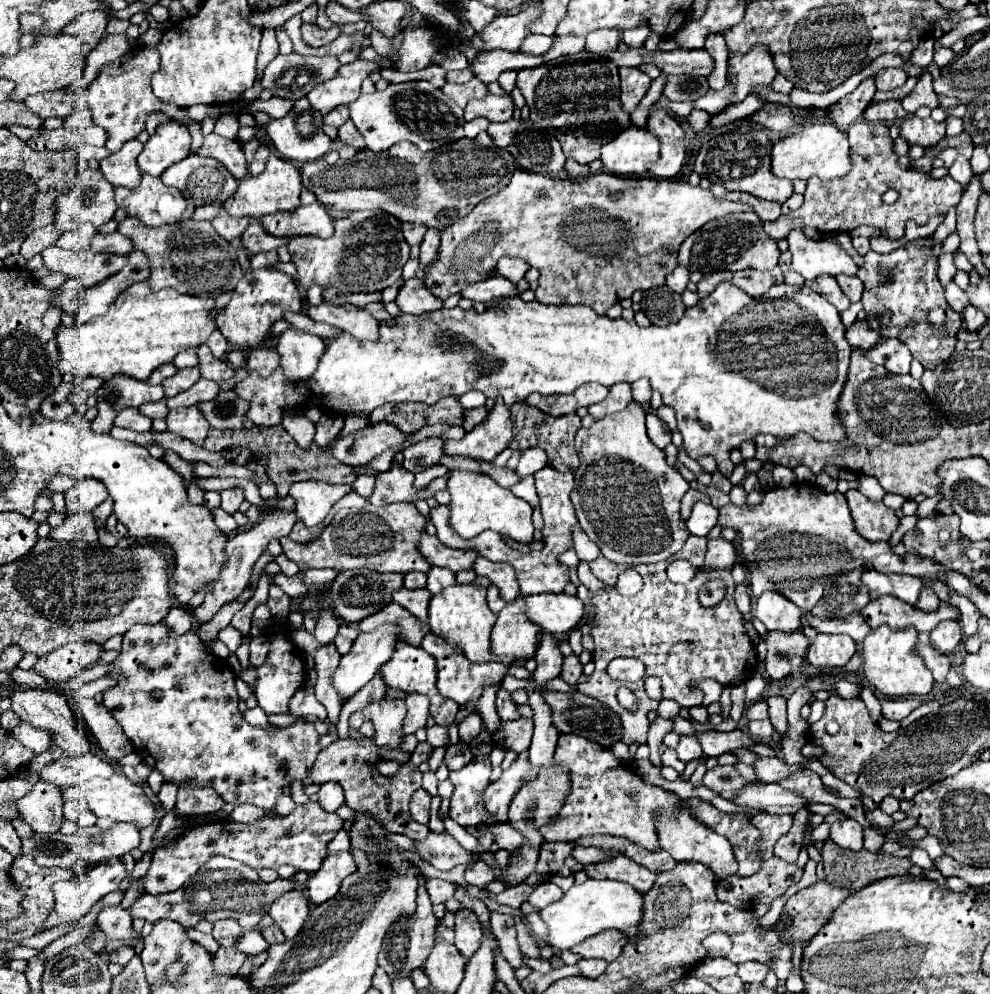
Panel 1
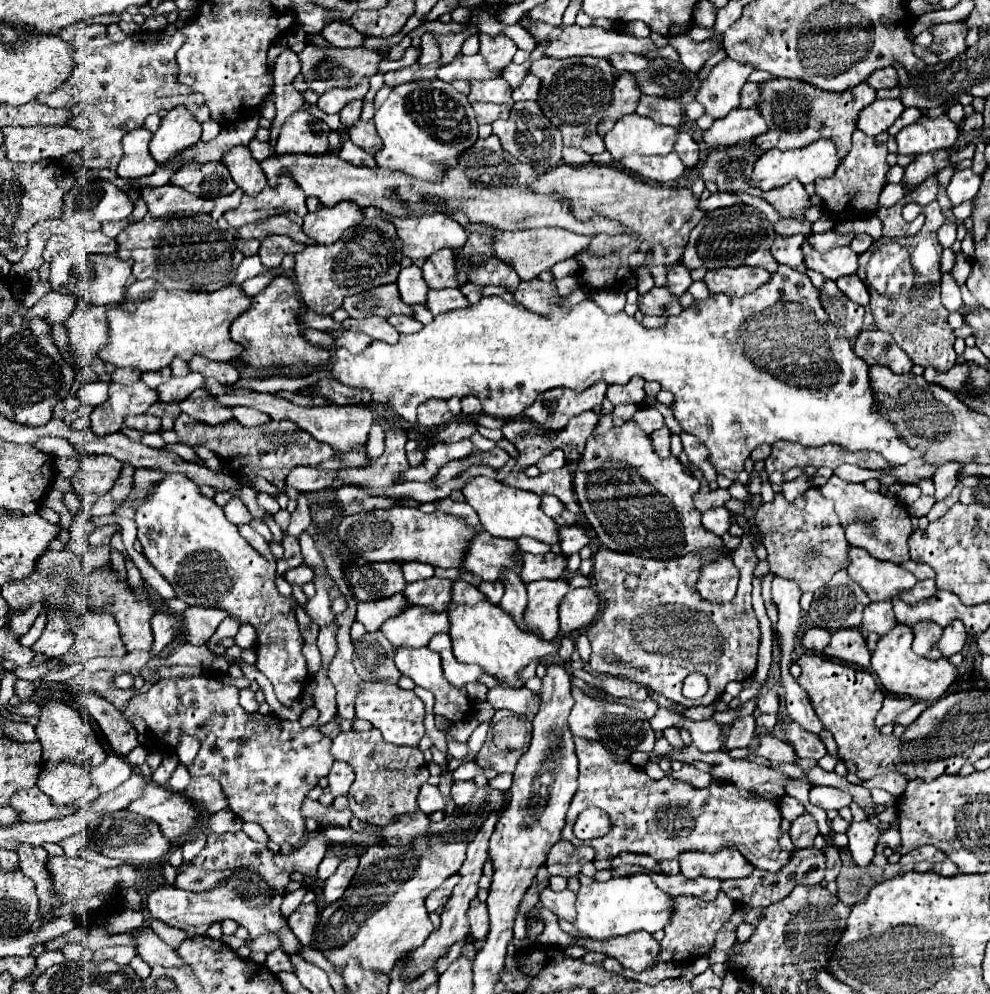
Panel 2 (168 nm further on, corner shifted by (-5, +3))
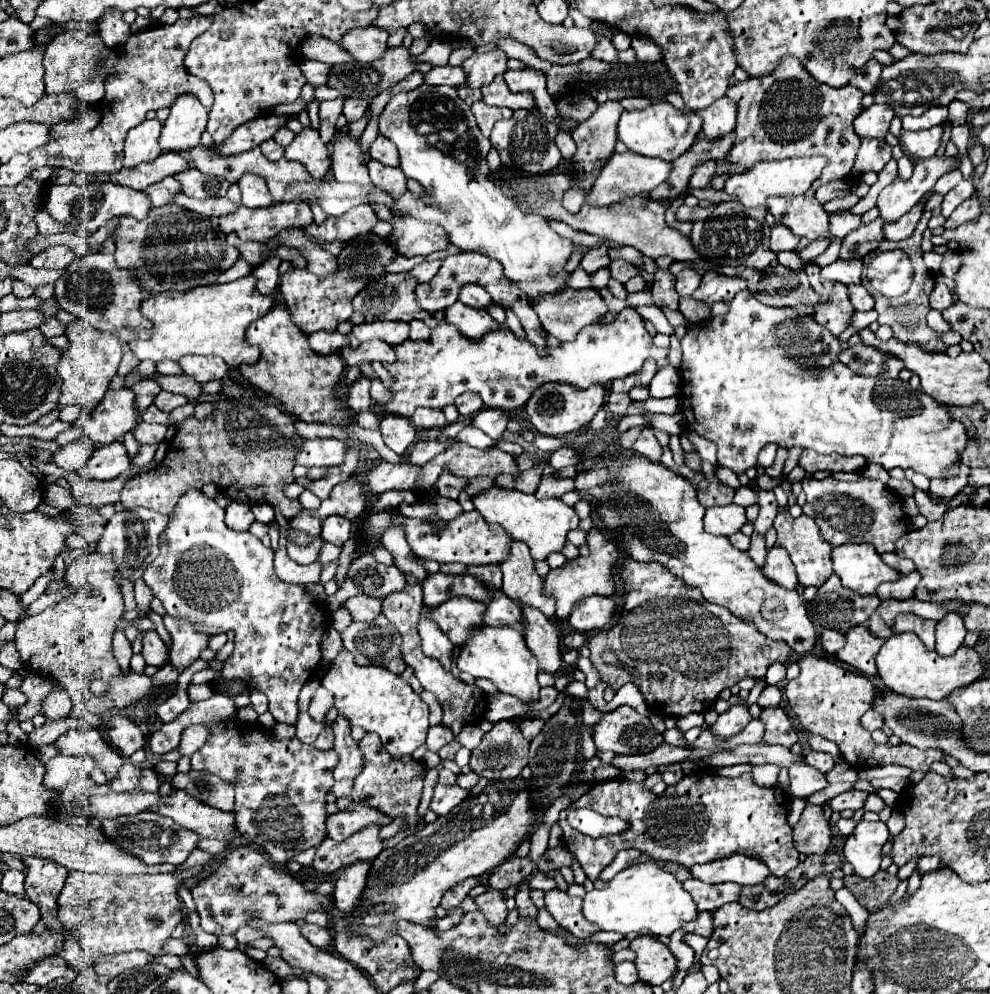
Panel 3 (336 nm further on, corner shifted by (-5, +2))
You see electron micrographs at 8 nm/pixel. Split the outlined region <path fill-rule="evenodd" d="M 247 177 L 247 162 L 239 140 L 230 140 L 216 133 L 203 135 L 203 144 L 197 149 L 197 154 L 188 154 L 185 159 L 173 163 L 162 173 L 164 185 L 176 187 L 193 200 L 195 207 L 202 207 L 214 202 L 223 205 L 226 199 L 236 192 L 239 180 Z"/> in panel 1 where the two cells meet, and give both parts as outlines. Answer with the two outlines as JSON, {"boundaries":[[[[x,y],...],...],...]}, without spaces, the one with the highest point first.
{"boundaries":[[[[214,132],[203,135],[203,144],[197,149],[197,154],[218,160],[236,180],[247,177],[247,162],[239,140],[232,141]]],[[[188,154],[185,159],[173,163],[170,168],[162,173],[161,180],[164,185],[176,187],[186,196],[186,199],[193,200],[195,207],[202,207],[214,202],[221,202],[223,205],[226,199],[236,192],[239,180],[227,171],[227,168],[218,160],[198,154]]]]}

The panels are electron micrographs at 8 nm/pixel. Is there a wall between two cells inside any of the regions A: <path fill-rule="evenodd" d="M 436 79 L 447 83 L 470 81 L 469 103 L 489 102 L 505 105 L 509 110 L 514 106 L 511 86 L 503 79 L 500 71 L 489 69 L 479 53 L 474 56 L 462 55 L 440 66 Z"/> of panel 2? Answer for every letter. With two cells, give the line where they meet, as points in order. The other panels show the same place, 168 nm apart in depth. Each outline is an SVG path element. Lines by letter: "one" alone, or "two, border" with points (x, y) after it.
A: two, border (500, 75), (485, 79), (470, 81)

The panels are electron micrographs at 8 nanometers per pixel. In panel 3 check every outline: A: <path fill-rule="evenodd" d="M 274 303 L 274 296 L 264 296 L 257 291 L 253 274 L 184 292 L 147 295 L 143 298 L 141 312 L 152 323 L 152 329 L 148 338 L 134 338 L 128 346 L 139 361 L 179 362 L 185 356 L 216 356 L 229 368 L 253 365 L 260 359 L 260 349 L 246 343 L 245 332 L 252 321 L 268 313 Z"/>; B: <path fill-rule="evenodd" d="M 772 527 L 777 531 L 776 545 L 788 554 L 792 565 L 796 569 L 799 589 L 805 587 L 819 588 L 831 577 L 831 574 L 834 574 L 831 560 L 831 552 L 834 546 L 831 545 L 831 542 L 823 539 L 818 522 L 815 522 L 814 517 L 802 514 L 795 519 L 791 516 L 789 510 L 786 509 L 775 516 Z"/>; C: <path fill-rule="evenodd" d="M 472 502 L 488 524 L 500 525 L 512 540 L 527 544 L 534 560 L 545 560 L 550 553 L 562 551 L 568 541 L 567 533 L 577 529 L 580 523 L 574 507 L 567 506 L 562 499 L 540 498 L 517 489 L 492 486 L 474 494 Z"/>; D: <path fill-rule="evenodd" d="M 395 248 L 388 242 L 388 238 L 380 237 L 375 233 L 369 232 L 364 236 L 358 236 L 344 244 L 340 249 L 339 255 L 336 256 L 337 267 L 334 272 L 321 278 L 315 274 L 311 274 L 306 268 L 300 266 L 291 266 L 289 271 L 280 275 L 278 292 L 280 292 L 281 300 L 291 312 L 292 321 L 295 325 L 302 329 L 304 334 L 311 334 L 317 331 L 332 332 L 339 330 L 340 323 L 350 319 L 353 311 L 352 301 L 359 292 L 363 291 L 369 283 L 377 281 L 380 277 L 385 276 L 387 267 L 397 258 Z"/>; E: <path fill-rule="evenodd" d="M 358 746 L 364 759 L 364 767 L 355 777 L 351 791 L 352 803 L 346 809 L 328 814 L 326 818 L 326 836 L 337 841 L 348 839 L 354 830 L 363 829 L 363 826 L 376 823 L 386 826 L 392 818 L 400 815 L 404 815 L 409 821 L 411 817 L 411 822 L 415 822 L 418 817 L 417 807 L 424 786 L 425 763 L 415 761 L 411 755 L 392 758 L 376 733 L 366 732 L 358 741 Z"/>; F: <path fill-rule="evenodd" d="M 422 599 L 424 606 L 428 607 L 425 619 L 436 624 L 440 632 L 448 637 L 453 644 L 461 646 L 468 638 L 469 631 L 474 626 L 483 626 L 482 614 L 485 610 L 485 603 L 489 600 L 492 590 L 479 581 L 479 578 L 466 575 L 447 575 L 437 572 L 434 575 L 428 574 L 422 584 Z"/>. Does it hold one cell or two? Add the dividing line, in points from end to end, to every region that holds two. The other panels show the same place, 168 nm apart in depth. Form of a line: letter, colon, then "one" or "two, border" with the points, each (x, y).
A: one
B: one
C: one
D: one
E: two, border (352, 802), (363, 802), (391, 818)
F: two, border (484, 603), (464, 596), (451, 596), (429, 609)

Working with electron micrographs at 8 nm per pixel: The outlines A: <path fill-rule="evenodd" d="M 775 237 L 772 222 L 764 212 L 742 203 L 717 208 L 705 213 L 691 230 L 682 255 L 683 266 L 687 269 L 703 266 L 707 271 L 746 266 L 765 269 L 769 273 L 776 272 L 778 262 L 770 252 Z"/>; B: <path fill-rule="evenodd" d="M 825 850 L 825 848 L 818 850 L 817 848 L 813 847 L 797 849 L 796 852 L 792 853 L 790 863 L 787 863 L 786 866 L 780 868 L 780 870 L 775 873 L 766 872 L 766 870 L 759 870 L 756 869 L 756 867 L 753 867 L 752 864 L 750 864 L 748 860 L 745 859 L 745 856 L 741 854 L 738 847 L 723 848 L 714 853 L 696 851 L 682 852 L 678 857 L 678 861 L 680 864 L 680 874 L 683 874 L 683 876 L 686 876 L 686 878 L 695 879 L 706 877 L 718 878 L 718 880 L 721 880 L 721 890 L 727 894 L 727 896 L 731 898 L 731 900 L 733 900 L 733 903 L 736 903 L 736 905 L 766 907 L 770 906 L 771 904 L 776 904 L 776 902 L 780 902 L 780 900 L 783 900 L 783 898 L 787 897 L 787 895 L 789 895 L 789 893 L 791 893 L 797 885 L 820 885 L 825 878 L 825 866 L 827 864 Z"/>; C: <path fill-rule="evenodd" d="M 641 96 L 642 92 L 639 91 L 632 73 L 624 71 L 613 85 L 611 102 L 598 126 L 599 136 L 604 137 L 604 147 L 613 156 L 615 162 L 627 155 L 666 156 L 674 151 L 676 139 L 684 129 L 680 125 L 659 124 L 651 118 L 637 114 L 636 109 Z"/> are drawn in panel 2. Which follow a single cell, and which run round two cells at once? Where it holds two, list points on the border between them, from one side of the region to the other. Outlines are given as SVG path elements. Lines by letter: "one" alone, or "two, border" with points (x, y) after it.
A: one
B: two, border (756, 869), (748, 876), (721, 880)
C: two, border (635, 113), (626, 113), (604, 137)

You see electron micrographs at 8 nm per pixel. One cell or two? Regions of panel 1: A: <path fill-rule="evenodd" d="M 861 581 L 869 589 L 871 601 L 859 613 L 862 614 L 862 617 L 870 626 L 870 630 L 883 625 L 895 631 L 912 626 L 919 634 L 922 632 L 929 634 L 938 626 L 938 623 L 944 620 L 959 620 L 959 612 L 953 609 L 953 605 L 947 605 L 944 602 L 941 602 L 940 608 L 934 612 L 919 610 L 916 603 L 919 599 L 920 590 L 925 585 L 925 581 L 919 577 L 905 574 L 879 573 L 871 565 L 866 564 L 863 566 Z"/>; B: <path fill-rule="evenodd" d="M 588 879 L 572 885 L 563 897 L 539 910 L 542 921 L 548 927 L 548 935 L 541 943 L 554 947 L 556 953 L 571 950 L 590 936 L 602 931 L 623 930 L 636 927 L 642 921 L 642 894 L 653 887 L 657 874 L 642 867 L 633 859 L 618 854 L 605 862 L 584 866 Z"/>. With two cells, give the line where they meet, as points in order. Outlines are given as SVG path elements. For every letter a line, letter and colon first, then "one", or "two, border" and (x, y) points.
A: two, border (871, 600), (889, 594), (897, 596), (915, 606)
B: two, border (588, 878), (614, 879), (628, 882), (641, 894)

